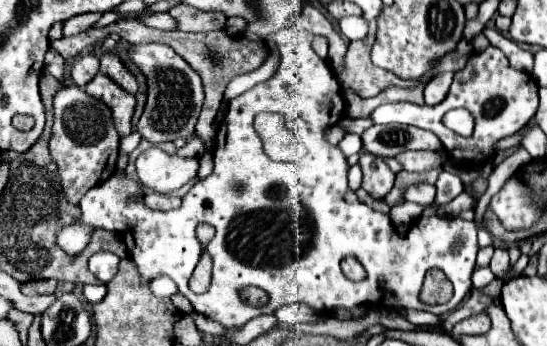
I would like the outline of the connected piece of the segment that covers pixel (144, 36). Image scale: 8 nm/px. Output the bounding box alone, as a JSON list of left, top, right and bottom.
[51,22,269,152]

